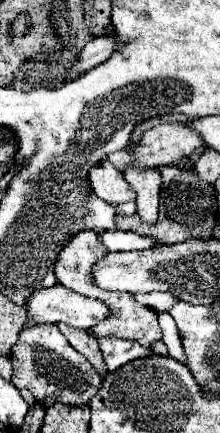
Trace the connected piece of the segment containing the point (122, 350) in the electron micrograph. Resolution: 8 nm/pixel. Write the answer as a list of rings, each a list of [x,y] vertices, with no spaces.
[[[100,338],[100,350],[104,354],[104,362],[108,366],[108,372],[114,372],[122,364],[152,354],[148,348],[134,344],[132,340],[120,340],[120,338]]]

